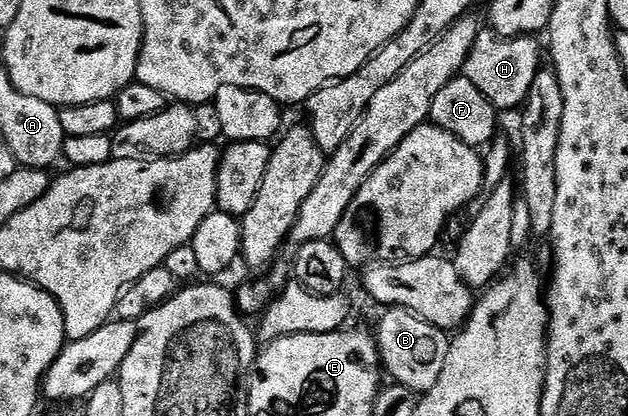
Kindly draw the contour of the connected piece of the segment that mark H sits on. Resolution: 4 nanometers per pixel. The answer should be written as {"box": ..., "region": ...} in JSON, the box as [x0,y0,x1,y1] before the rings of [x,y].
{"box":[463,29,542,112],"region":[[[481,29],[474,49],[464,63],[463,78],[474,81],[480,92],[496,106],[497,112],[523,108],[534,85],[534,77],[542,70],[540,47],[536,42],[532,37],[504,39],[494,30]]]}

